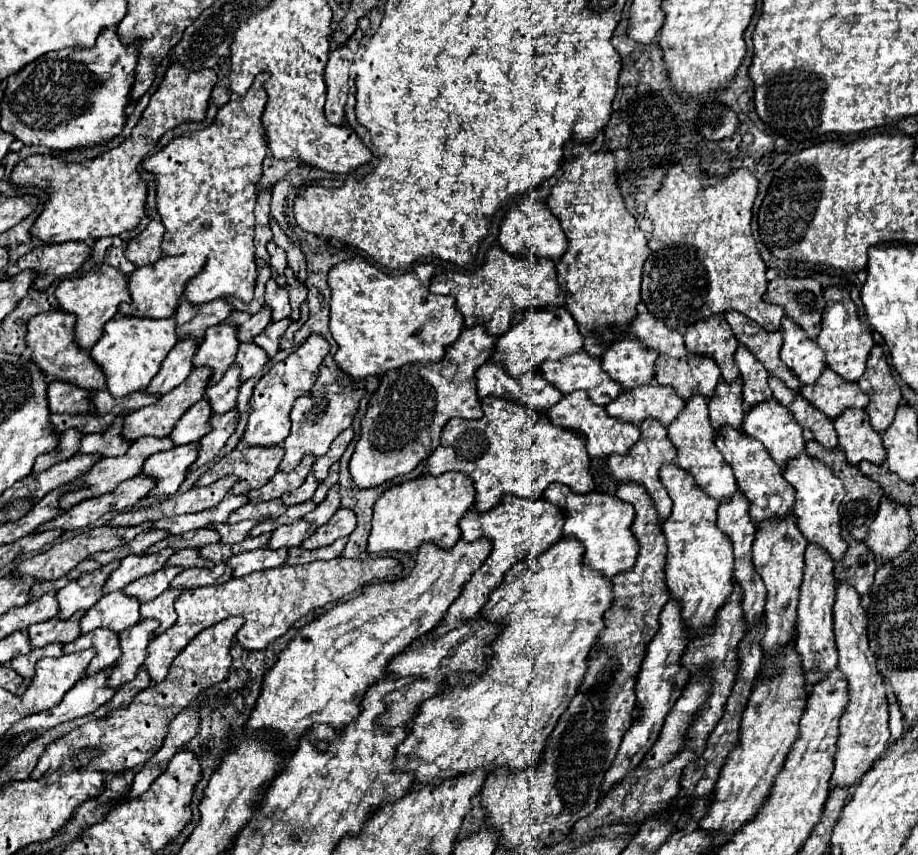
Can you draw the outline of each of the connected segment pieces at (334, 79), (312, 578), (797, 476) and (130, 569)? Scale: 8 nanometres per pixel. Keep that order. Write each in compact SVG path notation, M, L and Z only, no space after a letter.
M368 16L358 20L356 32L344 46L338 46L330 52L328 64L324 68L324 82L326 82L326 120L340 126L344 120L344 104L348 94L348 68L354 62L354 54L358 50L358 42L370 28Z
M334 558L328 562L310 562L302 566L278 566L264 572L254 572L244 578L232 578L226 584L220 586L200 586L192 590L184 590L176 602L176 624L166 630L164 634L158 634L148 644L148 658L144 666L148 668L154 682L162 682L168 674L168 668L172 660L188 646L188 642L202 632L204 628L232 616L242 614L244 626L238 630L236 640L240 646L246 646L248 650L260 650L266 648L270 642L286 634L286 630L304 614L322 608L330 602L336 602L344 598L346 594L356 592L358 588L398 576L402 572L402 564L396 558L366 558L366 560L346 560L346 558Z
M806 452L788 462L784 468L784 478L794 486L796 490L796 502L794 502L794 516L798 518L798 528L804 534L808 542L814 542L822 546L836 562L844 558L846 542L840 536L840 502L844 498L844 484L840 478L832 472L830 466L824 462L808 456Z
M166 548L166 550L160 550L156 554L148 554L148 556L126 556L120 566L112 572L112 576L108 578L106 586L104 586L104 594L112 592L112 590L122 590L126 584L138 580L140 576L146 576L146 574L152 574L160 568L166 566L166 560L174 554L172 548Z

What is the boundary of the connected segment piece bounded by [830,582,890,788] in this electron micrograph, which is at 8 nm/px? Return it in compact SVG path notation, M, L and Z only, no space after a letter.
M838 582L836 588L834 634L840 654L838 668L846 674L850 704L846 706L846 712L840 718L840 738L838 738L838 752L834 760L830 788L836 786L852 788L862 778L862 774L866 774L872 768L874 760L882 756L882 752L888 748L890 730L888 730L888 702L886 702L884 680L876 666L876 656L868 648L866 610L860 604L860 594L850 584L844 582Z

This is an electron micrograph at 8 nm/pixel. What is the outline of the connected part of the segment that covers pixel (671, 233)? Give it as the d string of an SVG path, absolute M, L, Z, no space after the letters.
M696 152L688 154L684 162L678 162L668 170L660 190L646 202L646 210L652 218L654 232L648 240L648 258L644 262L642 276L642 300L646 308L662 320L666 326L686 332L696 320L704 320L718 312L736 310L764 326L766 330L780 330L780 322L784 318L782 306L772 306L762 300L766 292L766 264L760 258L758 246L752 238L752 204L758 192L758 180L746 168L734 170L724 178L706 176L700 166L700 156Z

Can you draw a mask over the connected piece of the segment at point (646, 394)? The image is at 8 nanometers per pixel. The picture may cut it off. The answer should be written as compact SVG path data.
M650 382L648 386L636 386L636 390L624 390L616 402L606 406L608 414L632 424L640 424L644 418L656 418L668 426L686 406L686 402L670 386Z

